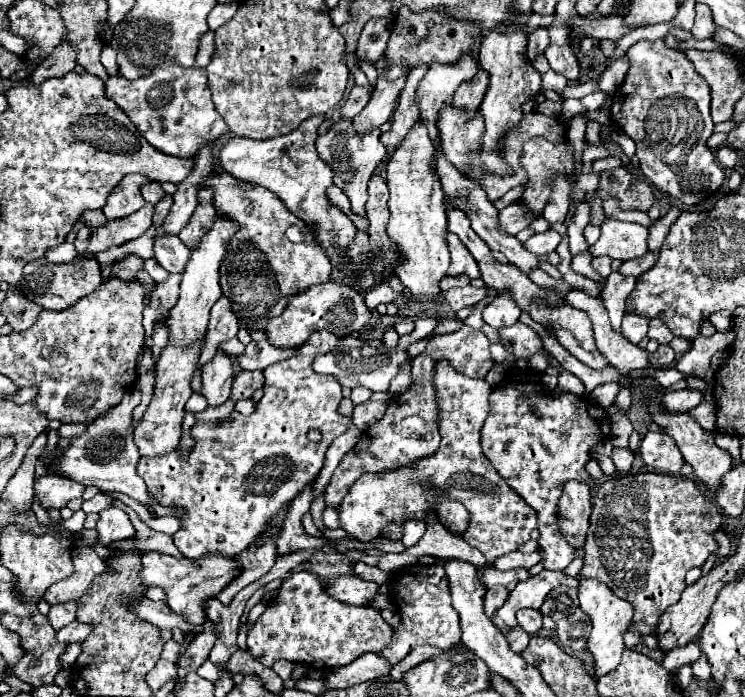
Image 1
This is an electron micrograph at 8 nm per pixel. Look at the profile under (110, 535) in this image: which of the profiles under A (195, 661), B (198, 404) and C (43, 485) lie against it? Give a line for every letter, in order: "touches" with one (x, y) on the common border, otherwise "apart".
A: apart
B: apart
C: apart

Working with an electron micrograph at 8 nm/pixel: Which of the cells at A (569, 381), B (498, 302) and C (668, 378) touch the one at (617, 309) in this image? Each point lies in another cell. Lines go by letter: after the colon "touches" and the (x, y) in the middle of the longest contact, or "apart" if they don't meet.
A: apart
B: apart
C: apart

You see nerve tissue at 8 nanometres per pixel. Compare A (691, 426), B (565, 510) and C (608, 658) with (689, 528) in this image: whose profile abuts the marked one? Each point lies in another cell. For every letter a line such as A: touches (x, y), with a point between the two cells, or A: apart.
A: touches (695, 480)
B: touches (588, 521)
C: touches (619, 598)

